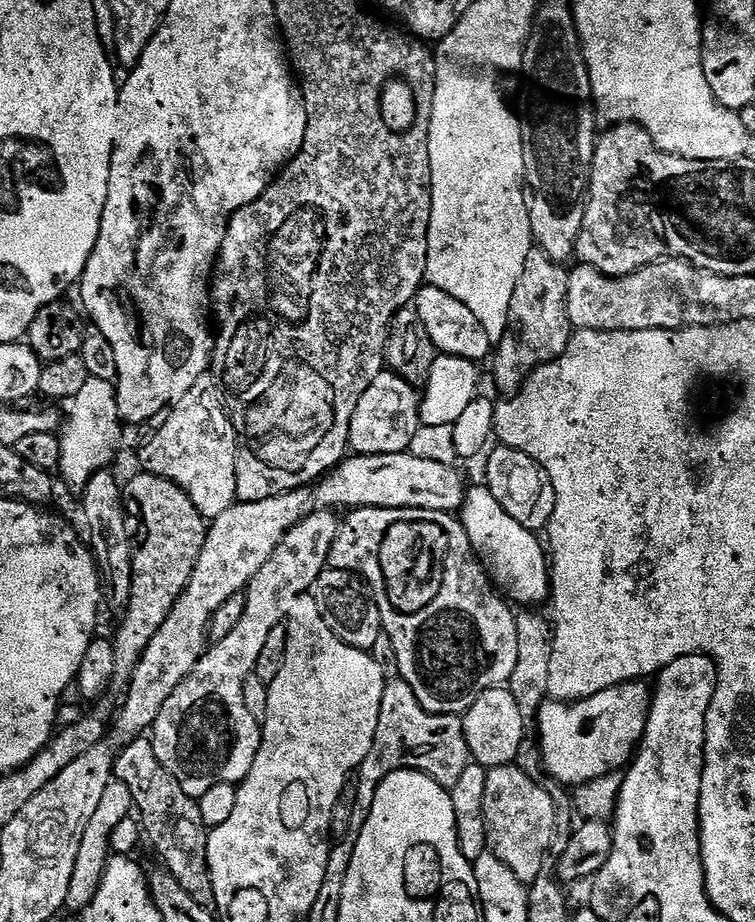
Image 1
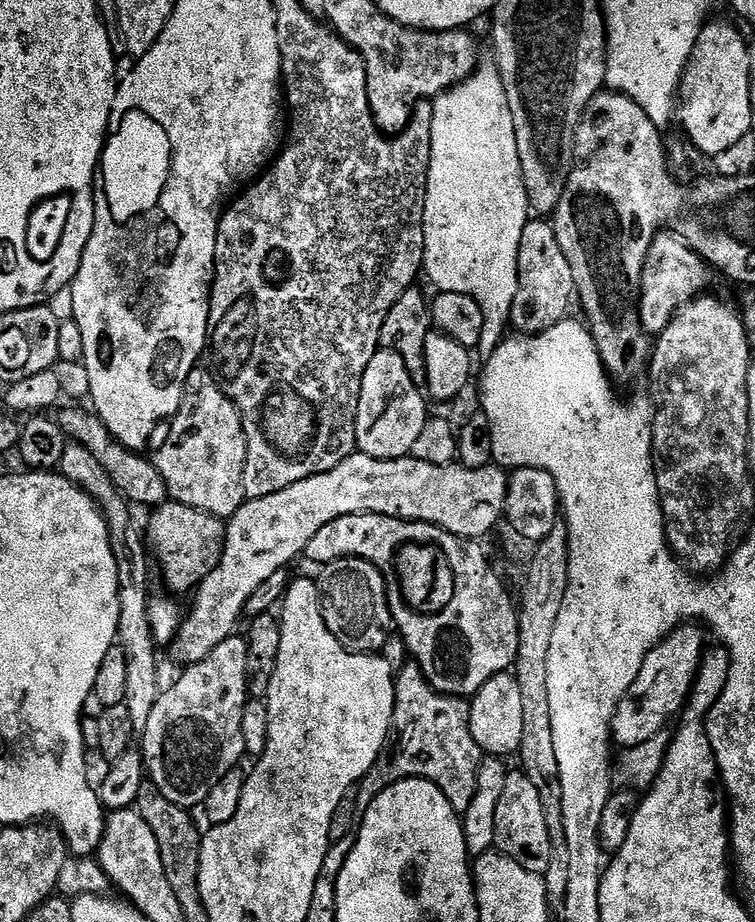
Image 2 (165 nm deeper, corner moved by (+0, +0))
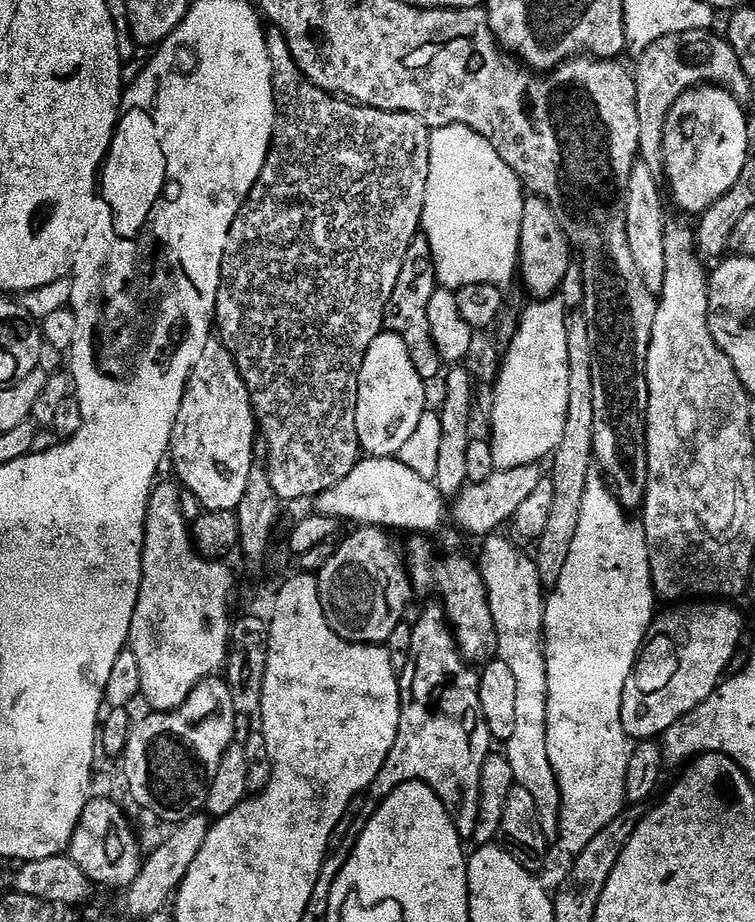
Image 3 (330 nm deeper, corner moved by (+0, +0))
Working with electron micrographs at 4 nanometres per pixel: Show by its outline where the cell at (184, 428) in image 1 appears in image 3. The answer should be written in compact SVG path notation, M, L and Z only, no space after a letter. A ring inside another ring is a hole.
M209 338L184 388L182 406L174 422L170 464L172 460L176 467L175 479L194 492L204 512L235 512L250 479L256 448L258 452L252 396L230 350L219 338Z

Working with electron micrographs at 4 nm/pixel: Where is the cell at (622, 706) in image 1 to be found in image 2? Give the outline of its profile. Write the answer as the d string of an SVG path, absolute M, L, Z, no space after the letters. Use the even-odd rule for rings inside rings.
M696 622L681 624L644 656L638 678L634 678L630 690L616 705L616 717L612 719L612 738L621 749L651 745L651 740L683 713L704 657L703 631Z

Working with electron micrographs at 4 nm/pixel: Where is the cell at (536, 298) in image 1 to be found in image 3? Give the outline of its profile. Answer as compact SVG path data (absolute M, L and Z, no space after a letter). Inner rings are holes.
M525 195L522 206L522 230L520 231L520 262L518 276L528 287L528 292L540 302L548 302L559 293L566 274L573 268L574 249L569 244L562 226L558 226L558 218L554 218L554 210L541 196Z

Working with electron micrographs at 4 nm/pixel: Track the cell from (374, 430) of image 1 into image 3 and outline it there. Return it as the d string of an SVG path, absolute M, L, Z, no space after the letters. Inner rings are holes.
M384 330L370 342L364 355L362 370L358 378L358 402L356 403L356 429L361 449L372 458L399 457L402 446L414 434L422 414L426 411L424 404L428 400L426 385L422 378L418 378L418 370L414 370L414 362L410 362L410 350L406 350L406 342L398 338L393 332Z

